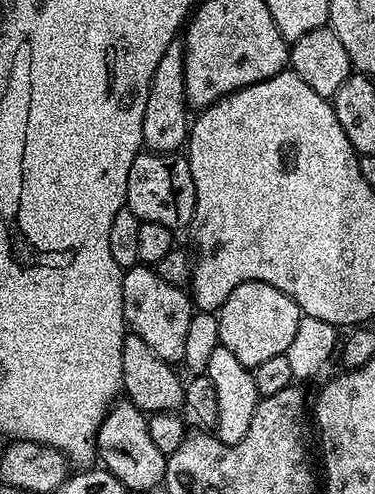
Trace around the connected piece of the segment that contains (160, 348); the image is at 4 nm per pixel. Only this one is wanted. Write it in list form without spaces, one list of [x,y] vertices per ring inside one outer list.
[[[137,263],[124,269],[122,303],[127,328],[136,333],[142,343],[148,344],[158,359],[166,359],[169,363],[183,362],[186,330],[190,327],[194,306],[181,286],[166,283],[166,279],[157,275],[155,268]]]

